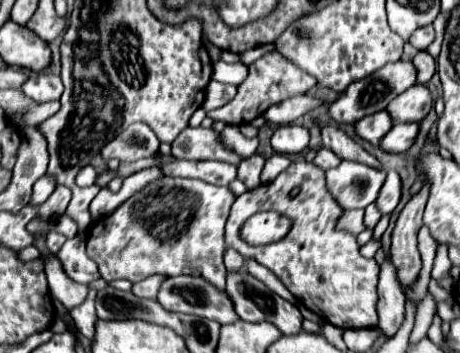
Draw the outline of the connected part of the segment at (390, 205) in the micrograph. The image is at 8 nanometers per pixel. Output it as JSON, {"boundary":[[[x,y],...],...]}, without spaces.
{"boundary":[[[389,172],[375,204],[377,204],[379,212],[385,216],[395,210],[399,200],[401,200],[401,180],[399,180],[399,176],[395,176],[395,172]]]}

